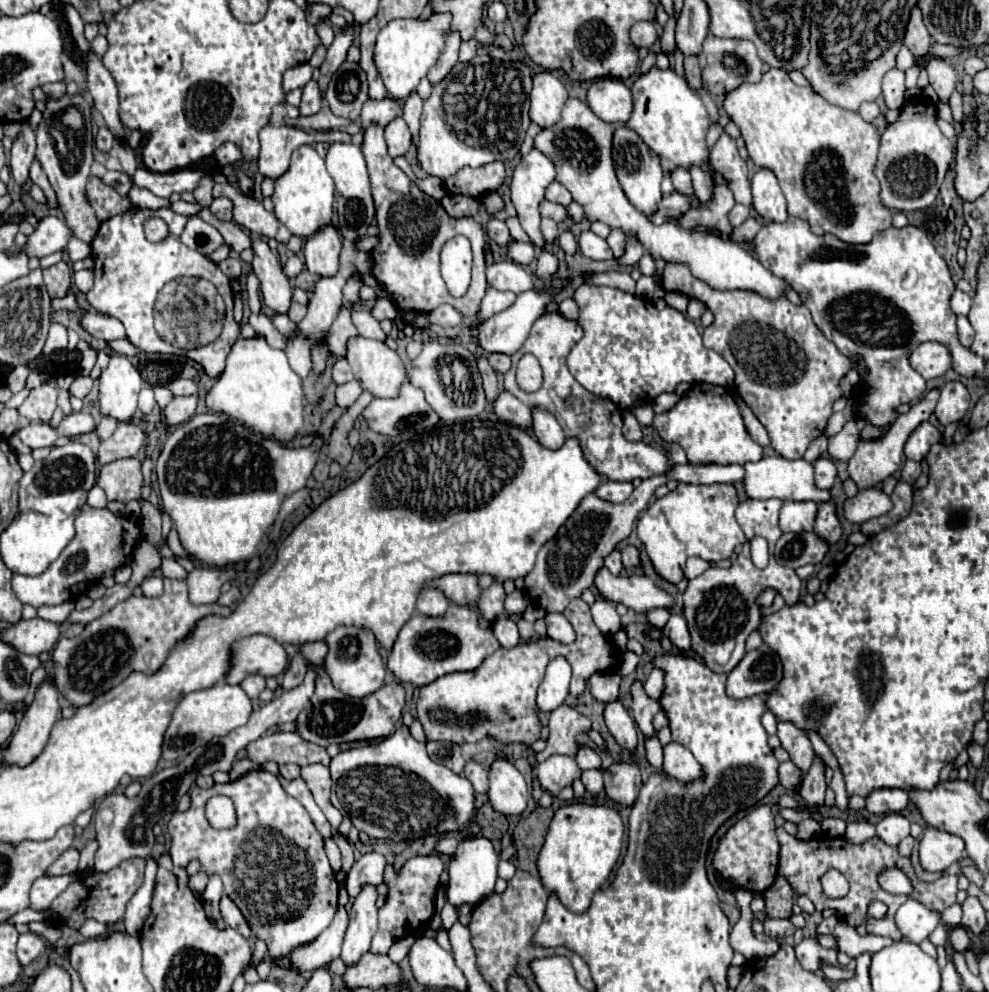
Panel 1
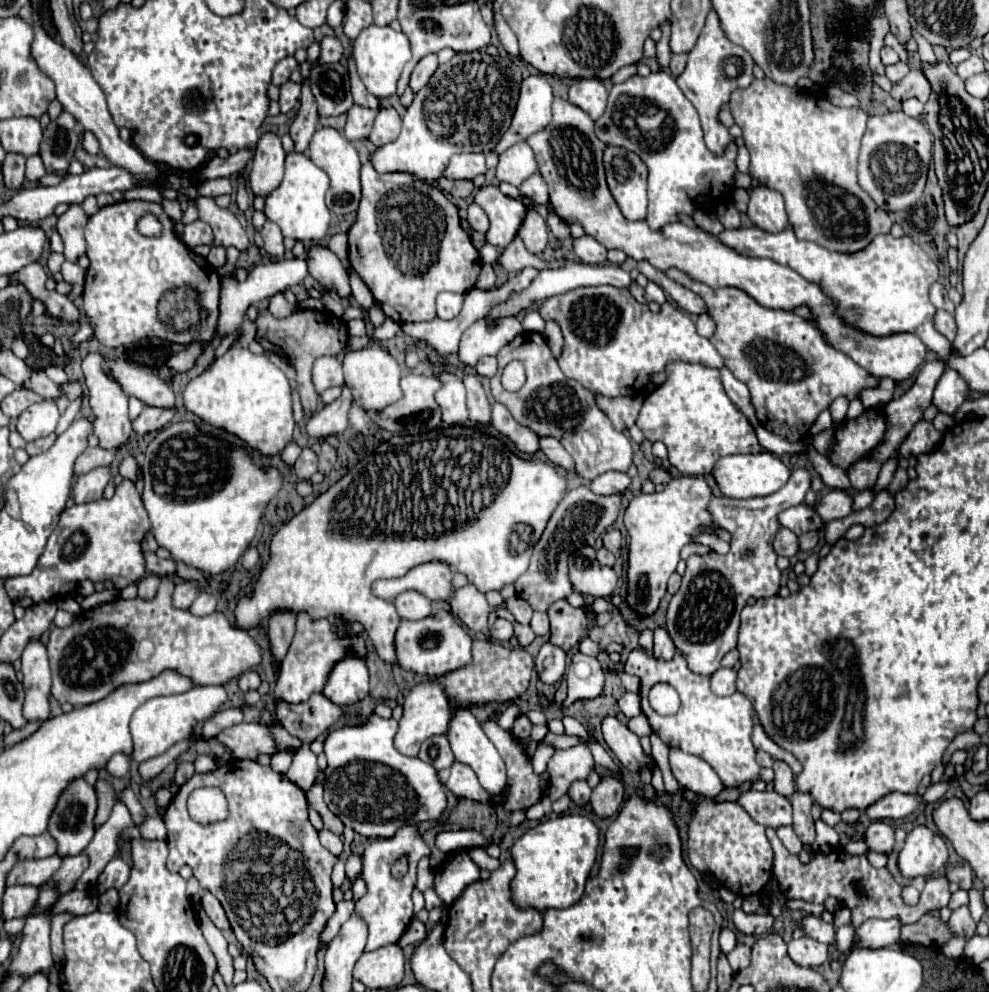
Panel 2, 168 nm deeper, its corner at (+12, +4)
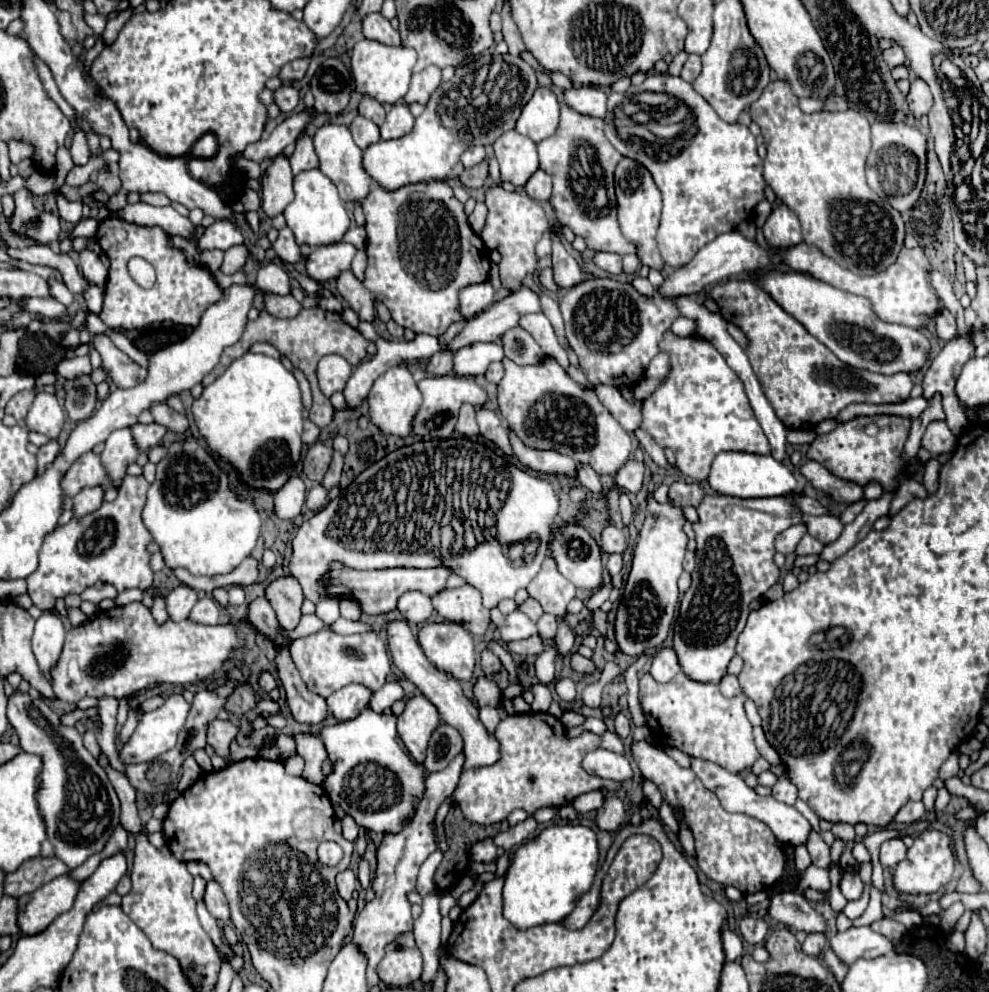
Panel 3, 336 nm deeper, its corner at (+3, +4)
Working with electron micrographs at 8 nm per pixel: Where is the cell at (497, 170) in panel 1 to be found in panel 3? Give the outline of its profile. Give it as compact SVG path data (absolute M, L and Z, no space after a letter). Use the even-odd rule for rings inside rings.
M484 146L468 148L468 150L462 154L462 164L464 164L464 168L472 168L472 166L480 164L482 160L486 160L486 148L484 148Z

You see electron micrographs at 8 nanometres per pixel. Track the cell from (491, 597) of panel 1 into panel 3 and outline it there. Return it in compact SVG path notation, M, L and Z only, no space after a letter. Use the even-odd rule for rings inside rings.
M470 584L442 590L432 598L432 604L444 620L458 622L472 634L482 636L490 626L490 610L484 608L480 592Z

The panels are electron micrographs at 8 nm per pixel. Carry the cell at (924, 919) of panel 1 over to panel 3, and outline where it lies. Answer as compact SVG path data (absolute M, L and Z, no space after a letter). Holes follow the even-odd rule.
M852 926L846 932L832 936L830 946L842 962L852 964L858 958L876 958L890 952L892 940L874 932L870 926Z

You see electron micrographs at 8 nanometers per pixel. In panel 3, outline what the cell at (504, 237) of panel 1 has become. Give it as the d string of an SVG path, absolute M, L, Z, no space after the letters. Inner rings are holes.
M478 202L476 208L474 208L474 212L472 212L472 216L468 218L468 222L470 222L470 226L472 226L472 230L474 230L476 234L480 234L482 228L484 228L486 212L488 212L488 210L486 210L486 204L484 204L484 202Z

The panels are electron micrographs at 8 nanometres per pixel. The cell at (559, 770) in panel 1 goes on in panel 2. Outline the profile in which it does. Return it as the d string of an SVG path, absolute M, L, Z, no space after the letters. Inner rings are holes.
M579 744L569 750L557 750L547 764L547 770L551 774L549 794L559 800L571 782L585 780L595 770L595 760L591 750L585 744Z

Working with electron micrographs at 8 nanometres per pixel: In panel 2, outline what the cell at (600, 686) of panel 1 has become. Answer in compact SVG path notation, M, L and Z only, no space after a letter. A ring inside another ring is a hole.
M575 652L567 668L567 684L569 684L567 702L571 704L575 700L601 696L603 682L605 682L605 672L597 662L597 658Z

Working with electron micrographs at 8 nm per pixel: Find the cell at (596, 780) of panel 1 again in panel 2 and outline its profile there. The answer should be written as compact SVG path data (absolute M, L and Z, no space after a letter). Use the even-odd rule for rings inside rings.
M577 780L577 782L573 782L573 784L569 786L567 796L569 796L575 804L579 804L579 806L587 804L587 802L589 802L589 796L591 796L591 788L589 788L587 780Z

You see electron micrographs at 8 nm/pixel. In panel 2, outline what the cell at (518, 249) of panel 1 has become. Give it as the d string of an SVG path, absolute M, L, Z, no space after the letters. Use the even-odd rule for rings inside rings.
M485 244L485 246L479 250L479 254L481 254L481 260L483 260L485 264L495 264L495 262L499 260L499 252L497 252L497 248L491 246L491 244Z

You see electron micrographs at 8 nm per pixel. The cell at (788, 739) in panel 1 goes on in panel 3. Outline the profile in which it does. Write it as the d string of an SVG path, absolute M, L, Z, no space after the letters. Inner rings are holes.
M784 770L784 774L778 778L778 782L774 784L774 788L772 788L772 796L776 798L776 800L780 800L780 802L784 802L784 804L794 804L796 802L796 798L798 798L798 790L796 790L796 786L792 784L792 780L790 780L790 776L788 776L788 770Z

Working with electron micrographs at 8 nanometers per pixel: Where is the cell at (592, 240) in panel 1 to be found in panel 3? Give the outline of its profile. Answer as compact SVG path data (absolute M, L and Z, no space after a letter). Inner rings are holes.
M596 252L594 254L594 264L610 274L620 274L622 272L622 256L612 254L612 252Z

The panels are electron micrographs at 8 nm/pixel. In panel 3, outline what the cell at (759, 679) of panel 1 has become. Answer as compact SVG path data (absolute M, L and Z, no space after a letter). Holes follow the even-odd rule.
M726 674L726 676L720 680L720 692L722 692L724 696L728 696L728 698L740 694L742 688L740 688L740 684L738 684L738 676Z

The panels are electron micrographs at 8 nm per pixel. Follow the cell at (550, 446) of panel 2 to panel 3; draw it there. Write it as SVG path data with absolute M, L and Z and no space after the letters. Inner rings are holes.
M578 464L576 468L576 478L582 486L586 486L588 490L592 492L600 492L602 490L602 484L600 484L600 478L598 474L588 466L588 464Z

